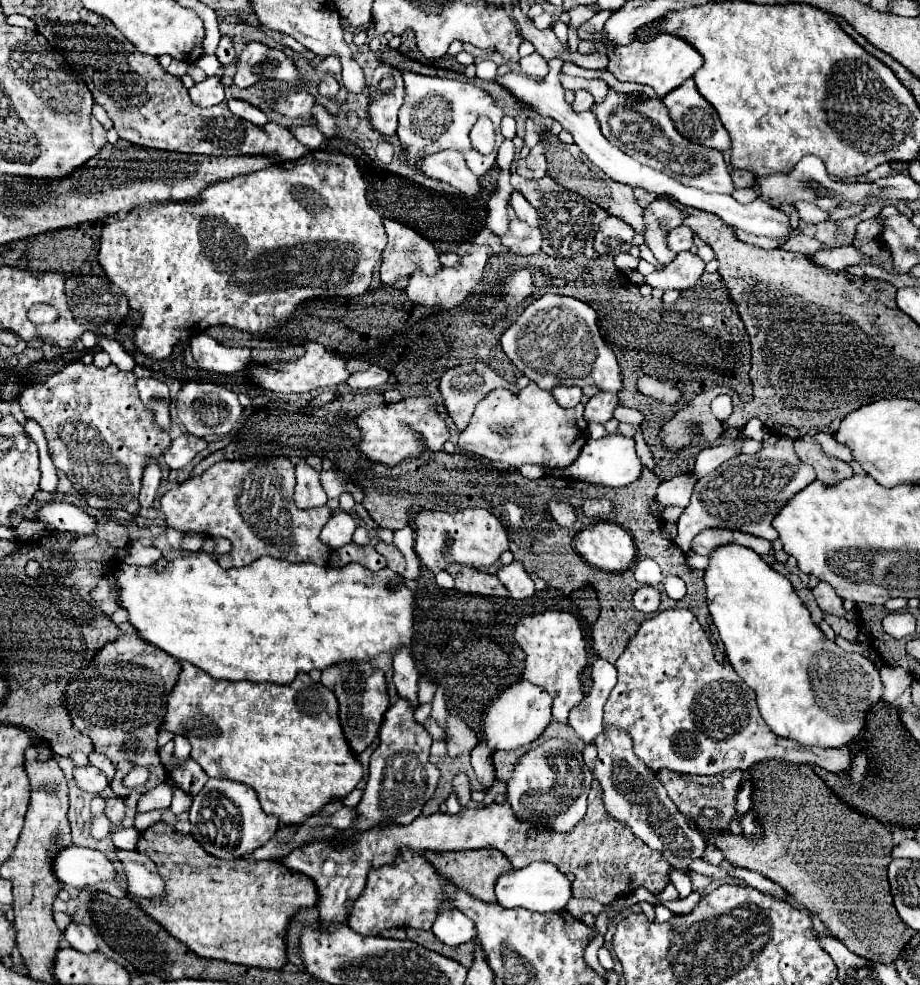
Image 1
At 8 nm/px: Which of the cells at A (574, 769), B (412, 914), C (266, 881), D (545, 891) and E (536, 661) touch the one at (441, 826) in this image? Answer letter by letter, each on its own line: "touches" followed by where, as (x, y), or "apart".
A: touches (545, 826)
B: touches (378, 867)
C: touches (306, 876)
D: touches (545, 861)
E: apart

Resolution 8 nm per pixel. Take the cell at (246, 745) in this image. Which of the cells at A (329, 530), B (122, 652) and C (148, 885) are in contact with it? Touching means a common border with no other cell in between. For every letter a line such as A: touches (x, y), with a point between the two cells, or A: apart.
A: apart
B: touches (170, 693)
C: apart

